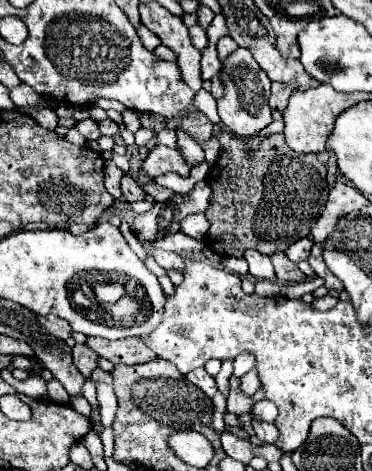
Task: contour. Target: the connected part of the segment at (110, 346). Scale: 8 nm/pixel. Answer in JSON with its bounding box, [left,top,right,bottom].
[88,338,156,364]

